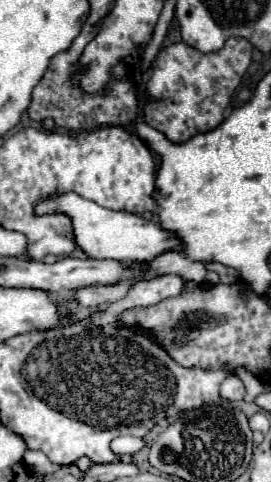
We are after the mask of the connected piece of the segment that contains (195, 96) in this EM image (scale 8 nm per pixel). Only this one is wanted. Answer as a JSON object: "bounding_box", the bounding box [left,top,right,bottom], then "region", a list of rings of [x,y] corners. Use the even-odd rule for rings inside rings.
{"bounding_box":[145,38,253,142],"region":[[[229,38],[227,44],[211,54],[199,52],[185,42],[167,46],[157,54],[147,94],[155,102],[145,104],[145,122],[165,136],[185,142],[199,132],[209,132],[223,120],[223,110],[251,64],[253,46],[245,38]],[[211,90],[211,100],[209,100]]]}

